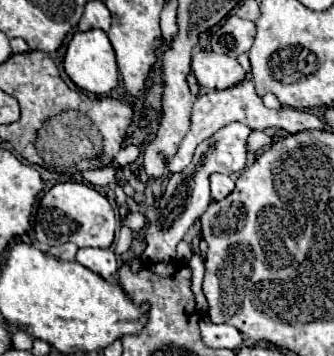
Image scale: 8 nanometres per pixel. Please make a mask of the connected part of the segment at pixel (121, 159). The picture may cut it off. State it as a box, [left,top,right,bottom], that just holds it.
[104,143,140,169]

